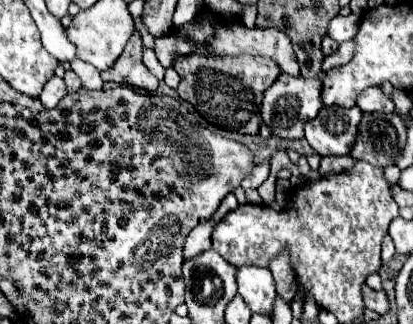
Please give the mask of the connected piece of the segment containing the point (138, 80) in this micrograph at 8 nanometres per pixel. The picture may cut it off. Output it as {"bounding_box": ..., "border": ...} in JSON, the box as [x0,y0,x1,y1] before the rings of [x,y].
{"bounding_box":[101,31,159,93],"border":[[[135,31],[131,35],[131,41],[127,43],[127,49],[121,53],[121,57],[115,61],[115,65],[101,73],[103,81],[115,81],[121,85],[131,85],[131,87],[139,87],[149,93],[155,93],[159,81],[143,65],[141,57],[143,57],[141,35],[139,35],[139,31]]]}

